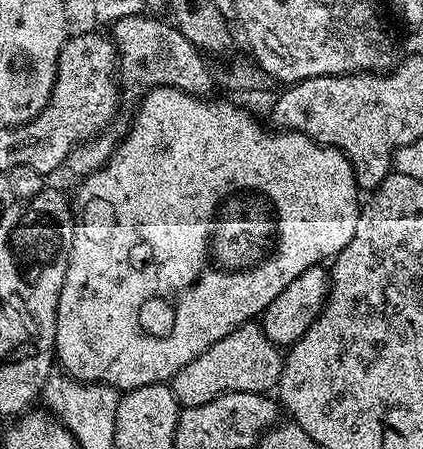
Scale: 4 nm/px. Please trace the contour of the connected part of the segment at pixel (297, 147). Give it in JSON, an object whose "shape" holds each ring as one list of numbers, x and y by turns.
{"shape":[[155,87,154,90,148,92,147,95,139,100,140,108,137,109,136,116,132,119,132,128,129,129,128,135,126,131,126,134,121,138,120,146,116,148,116,152,110,157,108,164,98,173,87,175,86,178,79,180,75,184,77,186,76,196,73,194,70,202,72,204,72,214,76,220,76,232,74,233,74,241,72,242,70,257,68,258,66,281,62,285,62,293,58,297,58,313,56,314,56,353,54,359,59,366,60,363,64,366,61,367,63,374,79,379,81,383,105,383,108,387,115,387,121,393,133,391,142,385,168,383,178,373,178,369,190,365,190,361,194,361,194,357,198,357,198,353,206,353,206,349,210,349,210,345,214,345,214,341,222,341,222,337,226,337,235,327,240,327,243,323,253,322,257,317,263,315,266,305,270,305,270,301,274,301,274,297,278,297,278,293,282,293,282,289,286,289,299,275,306,273,306,269,331,260,354,237,354,229,358,225,358,217,362,206,362,191,361,188,356,186,354,169,350,165,348,158,338,149,324,147,322,144,314,142,310,137,306,137,297,131,269,129,267,126,264,128,258,120,252,119,250,112,243,111,242,108,235,107,234,104,227,103,224,99,216,98,191,95,173,87]]}

